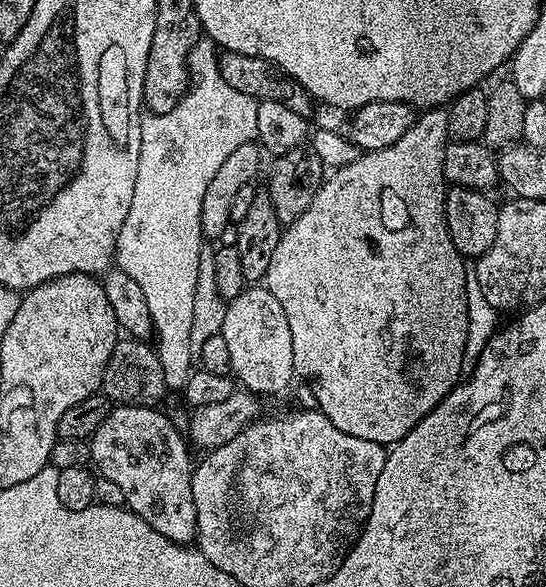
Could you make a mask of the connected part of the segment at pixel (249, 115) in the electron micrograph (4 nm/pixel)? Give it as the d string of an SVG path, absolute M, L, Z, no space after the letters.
M203 35L199 37L198 42L192 47L188 67L190 68L190 88L185 95L172 107L172 111L167 113L155 113L147 116L142 123L142 142L140 143L140 167L136 175L136 191L132 191L132 207L128 207L128 219L124 219L124 227L120 227L120 235L116 239L116 251L114 260L117 268L123 273L132 275L136 283L144 291L144 299L148 303L148 311L152 311L152 323L154 324L153 336L158 337L156 340L156 352L160 359L160 367L164 371L164 383L167 390L178 391L185 390L190 374L196 365L196 346L190 342L190 305L194 305L194 273L198 273L198 256L204 251L204 238L202 236L202 224L200 223L200 207L204 207L204 191L208 191L208 183L212 183L216 170L224 164L224 159L236 151L236 147L244 147L244 143L254 141L258 136L256 131L256 111L258 102L248 95L240 95L240 91L235 91L233 87L228 87L224 79L220 77L220 67L218 59L220 50L209 37Z

